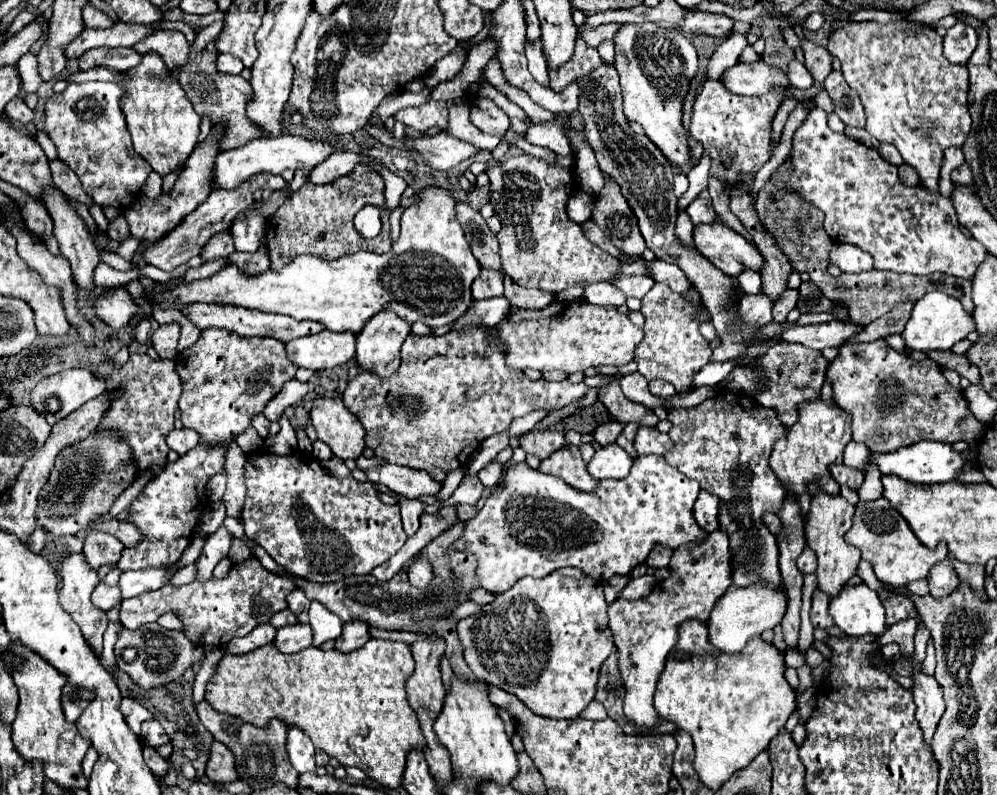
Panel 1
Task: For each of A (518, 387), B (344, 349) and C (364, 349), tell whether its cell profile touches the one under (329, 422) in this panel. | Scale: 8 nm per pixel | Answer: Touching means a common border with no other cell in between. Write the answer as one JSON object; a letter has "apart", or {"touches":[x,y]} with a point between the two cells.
{"A":{"touches":[357,419]},"B":"apart","C":"apart"}

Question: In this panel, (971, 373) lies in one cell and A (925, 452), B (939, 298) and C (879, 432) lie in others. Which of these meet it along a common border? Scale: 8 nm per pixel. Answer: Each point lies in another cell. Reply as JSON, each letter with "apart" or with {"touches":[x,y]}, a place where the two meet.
{"A":"apart","B":{"touches":[938,350]},"C":{"touches":[935,362]}}

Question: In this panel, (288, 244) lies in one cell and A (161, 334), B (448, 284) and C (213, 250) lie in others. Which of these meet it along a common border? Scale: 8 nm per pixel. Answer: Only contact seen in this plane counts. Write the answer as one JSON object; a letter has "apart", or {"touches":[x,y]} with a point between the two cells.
{"A":"apart","B":{"touches":[328,259]},"C":"apart"}

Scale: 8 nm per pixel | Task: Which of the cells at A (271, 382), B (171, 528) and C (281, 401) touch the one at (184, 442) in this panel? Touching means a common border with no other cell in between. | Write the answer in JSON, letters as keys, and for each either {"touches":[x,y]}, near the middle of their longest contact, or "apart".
{"A":{"touches":[195,431]},"B":{"touches":[189,450]},"C":"apart"}

